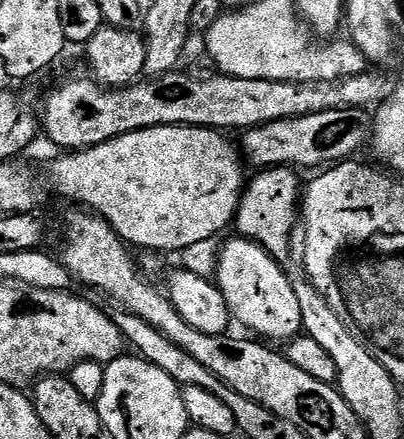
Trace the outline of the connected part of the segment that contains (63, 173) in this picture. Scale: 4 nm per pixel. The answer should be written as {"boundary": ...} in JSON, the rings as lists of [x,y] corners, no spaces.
{"boundary":[[[163,125],[162,127],[150,127],[139,129],[133,133],[127,133],[121,137],[115,137],[109,141],[103,141],[101,145],[95,145],[89,149],[79,151],[68,151],[60,157],[48,169],[48,185],[60,197],[66,197],[70,201],[77,201],[77,206],[91,211],[97,217],[103,217],[111,229],[121,237],[129,246],[137,245],[140,249],[157,249],[160,253],[179,254],[181,250],[193,246],[211,237],[219,238],[224,228],[233,224],[236,216],[236,208],[240,205],[240,195],[246,188],[245,166],[242,164],[241,154],[237,146],[227,141],[223,132],[214,129],[200,129],[196,125]]]}

